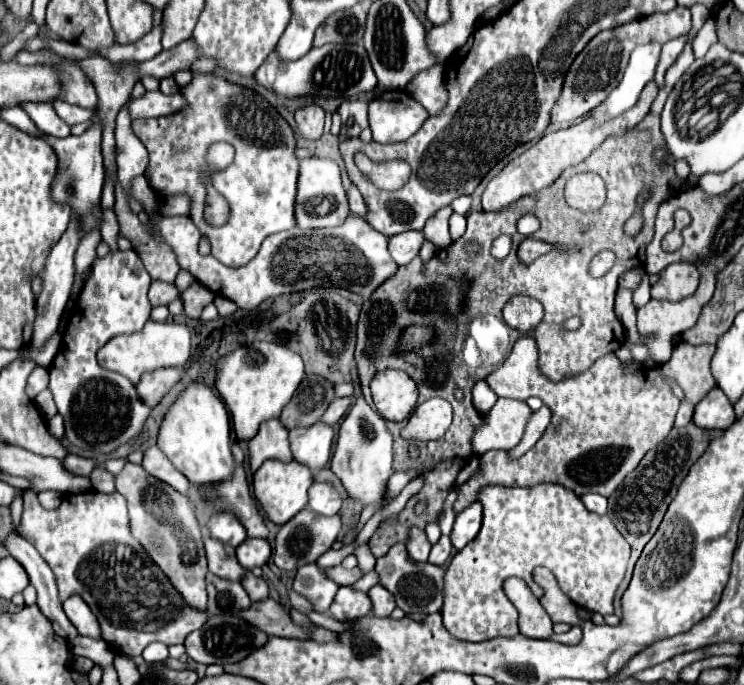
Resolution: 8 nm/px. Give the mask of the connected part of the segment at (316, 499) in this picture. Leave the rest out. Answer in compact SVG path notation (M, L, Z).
M314 483L308 491L310 501L308 501L308 511L316 513L316 515L336 515L342 507L342 499L338 495L338 491L328 485L328 483Z

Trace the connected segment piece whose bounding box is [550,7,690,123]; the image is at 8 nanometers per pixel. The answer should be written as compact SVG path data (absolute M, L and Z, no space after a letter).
M676 7L668 13L654 13L654 15L618 25L608 31L600 31L572 61L572 65L566 73L566 79L564 79L562 93L550 113L552 123L572 123L572 121L584 117L596 105L600 105L608 97L608 93L620 83L620 77L628 63L630 51L638 43L648 43L648 41L666 43L674 37L686 35L688 31L690 31L690 9L684 9L684 7Z

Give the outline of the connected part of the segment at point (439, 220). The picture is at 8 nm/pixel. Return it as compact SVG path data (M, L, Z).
M444 207L438 213L432 215L432 219L426 221L426 227L422 229L426 239L432 241L436 247L444 247L444 243L448 243L448 217L450 217L452 209Z

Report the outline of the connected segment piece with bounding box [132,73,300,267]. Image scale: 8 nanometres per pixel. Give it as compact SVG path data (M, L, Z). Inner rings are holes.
M194 73L192 83L182 87L182 95L190 103L188 109L168 117L132 121L134 133L150 153L152 187L162 195L190 195L190 217L200 233L210 239L212 255L228 267L242 267L256 257L268 235L296 227L294 203L300 161L294 155L294 133L266 99L224 79ZM214 141L226 141L236 149L232 165L212 177L212 185L230 205L228 223L220 227L212 227L204 219L206 187L200 181L206 149Z

